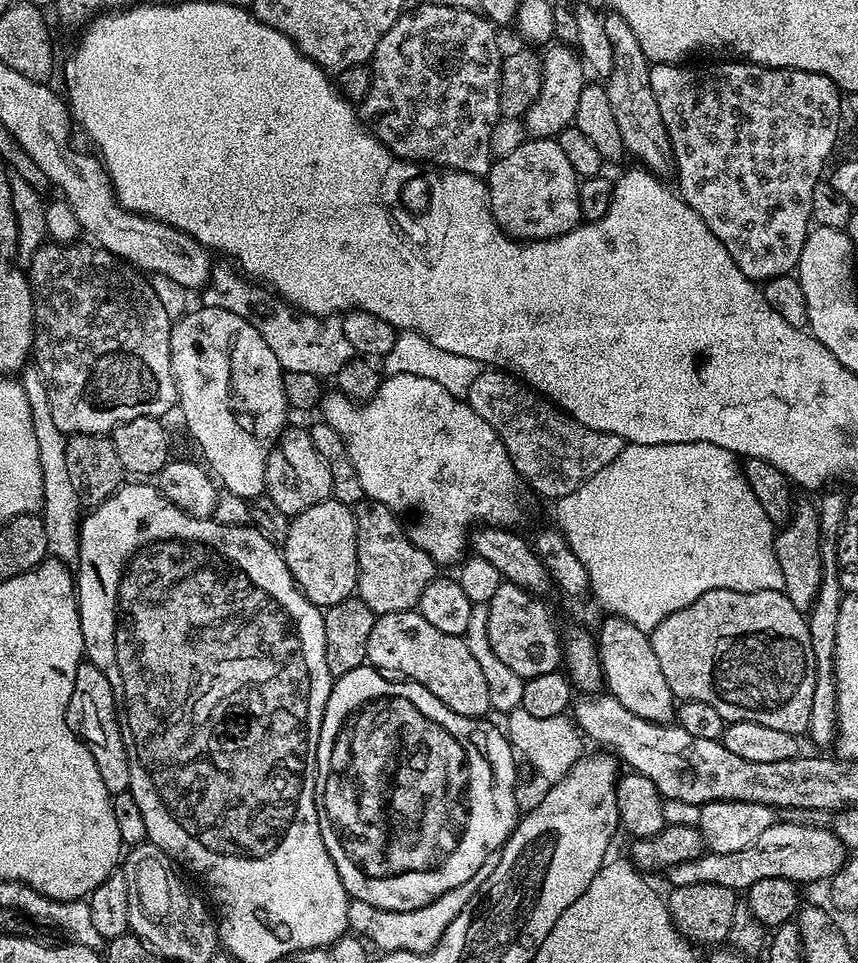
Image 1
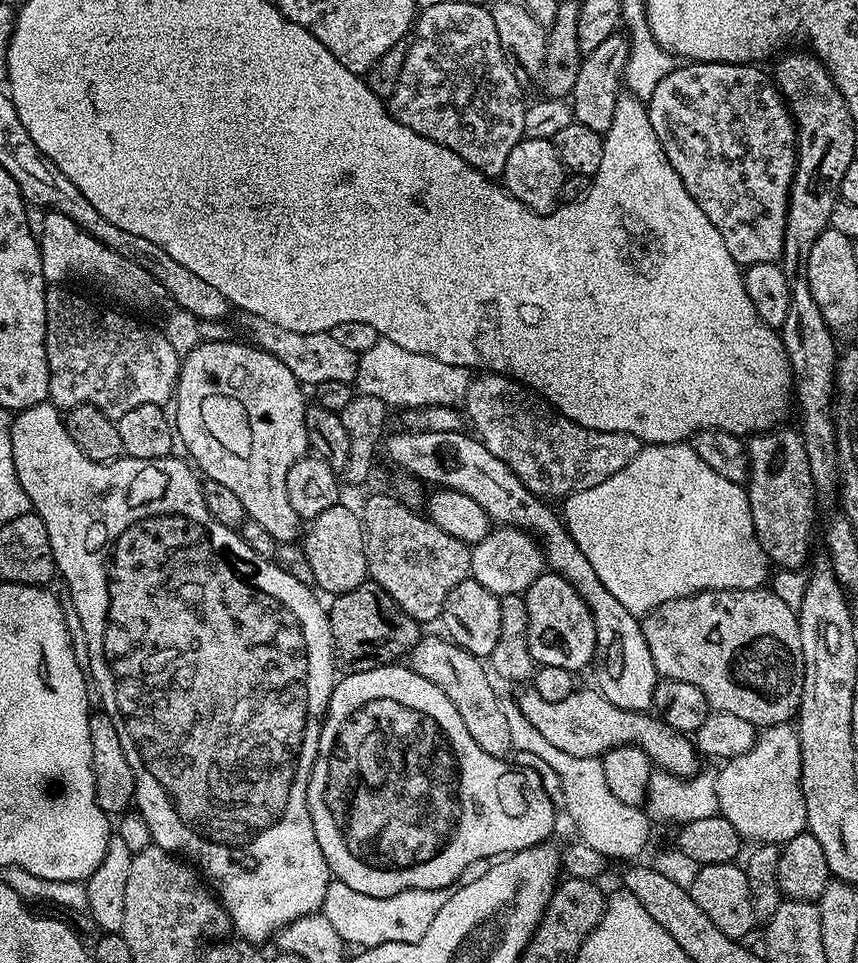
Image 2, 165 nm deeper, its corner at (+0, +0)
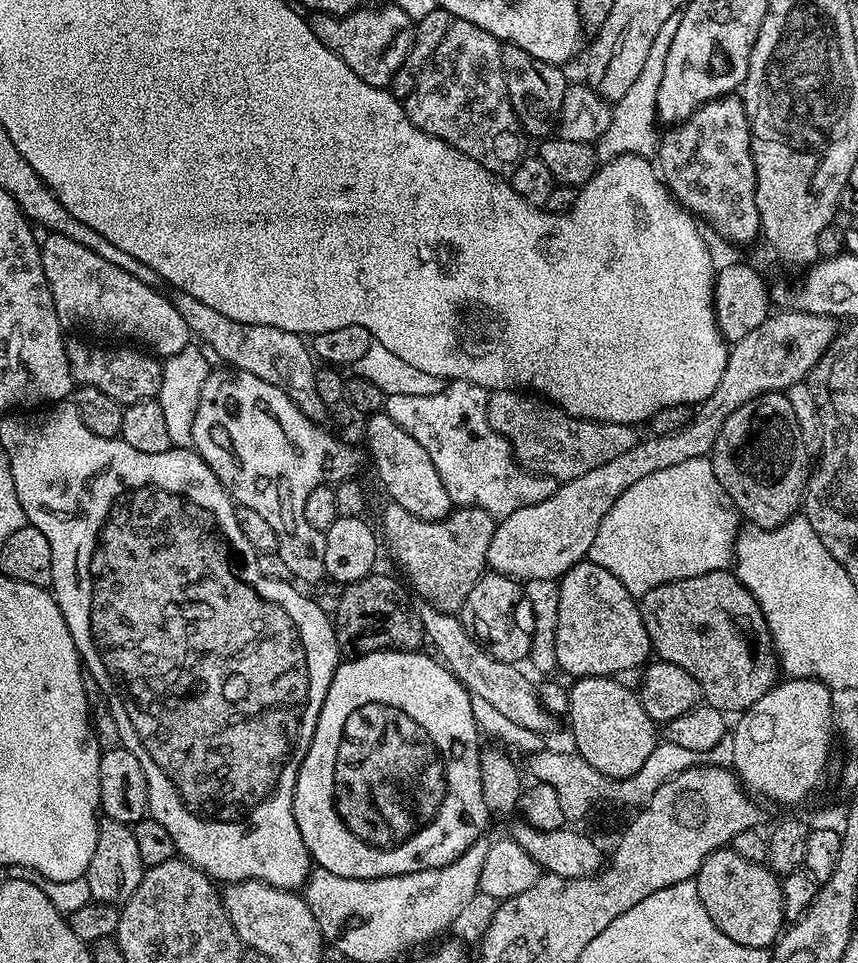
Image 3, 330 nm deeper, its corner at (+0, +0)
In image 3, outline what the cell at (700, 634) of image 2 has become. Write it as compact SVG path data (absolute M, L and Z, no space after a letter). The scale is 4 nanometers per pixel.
M731 571L707 572L654 586L654 590L639 597L638 603L652 652L659 659L682 666L686 674L691 674L694 682L698 682L703 703L725 714L739 714L776 687L781 671L772 646L772 635L768 633L758 602Z

